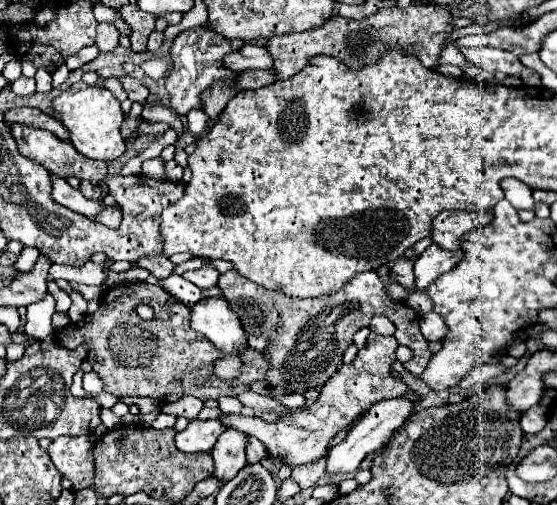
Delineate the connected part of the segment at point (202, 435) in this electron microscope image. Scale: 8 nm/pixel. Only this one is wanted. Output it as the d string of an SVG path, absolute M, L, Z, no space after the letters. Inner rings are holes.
M217 419L189 421L187 429L175 435L175 447L183 453L211 453L217 437L225 431Z

